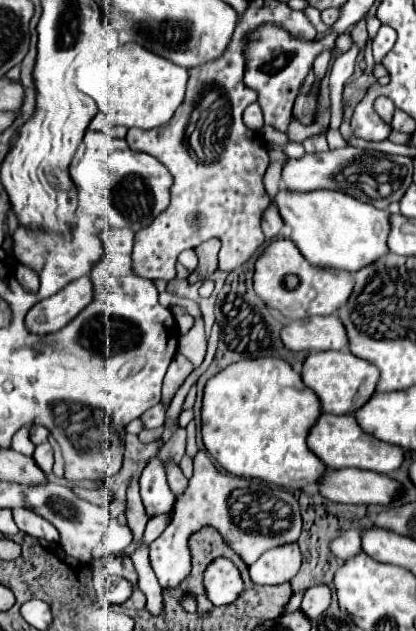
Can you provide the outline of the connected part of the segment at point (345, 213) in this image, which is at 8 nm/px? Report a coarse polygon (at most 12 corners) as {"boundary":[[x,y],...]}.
{"boundary":[[341,191],[275,203],[311,265],[357,273],[389,253],[389,211]]}

